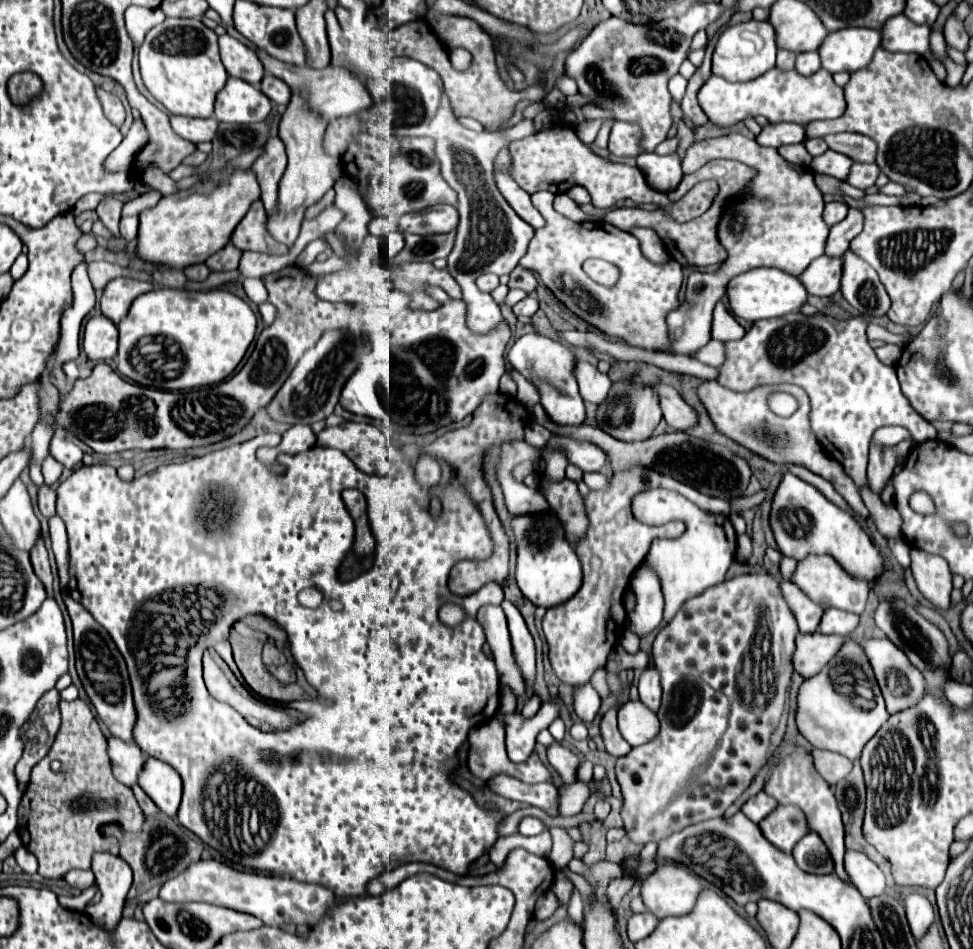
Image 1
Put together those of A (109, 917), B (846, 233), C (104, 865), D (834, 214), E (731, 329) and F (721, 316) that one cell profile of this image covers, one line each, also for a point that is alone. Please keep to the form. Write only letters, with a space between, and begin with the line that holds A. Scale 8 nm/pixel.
A C
B
D
E F

